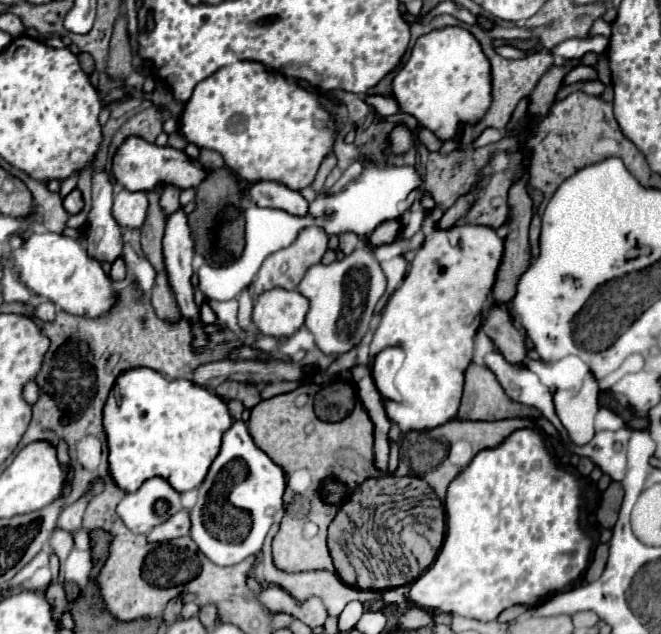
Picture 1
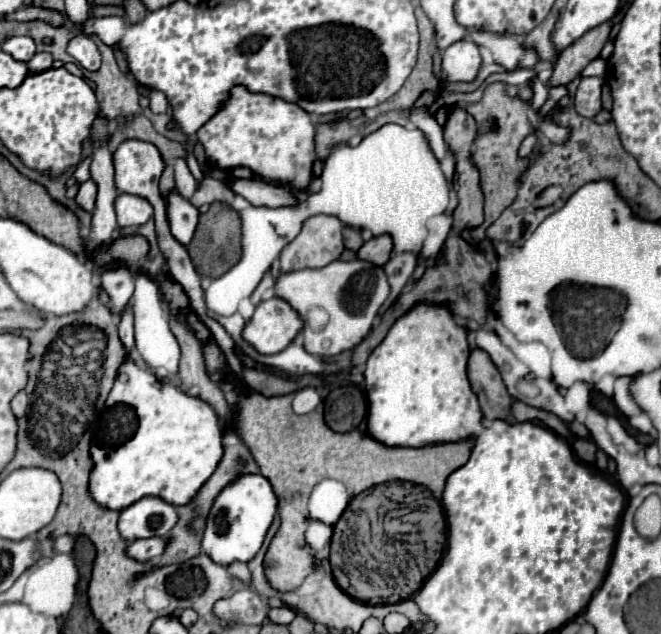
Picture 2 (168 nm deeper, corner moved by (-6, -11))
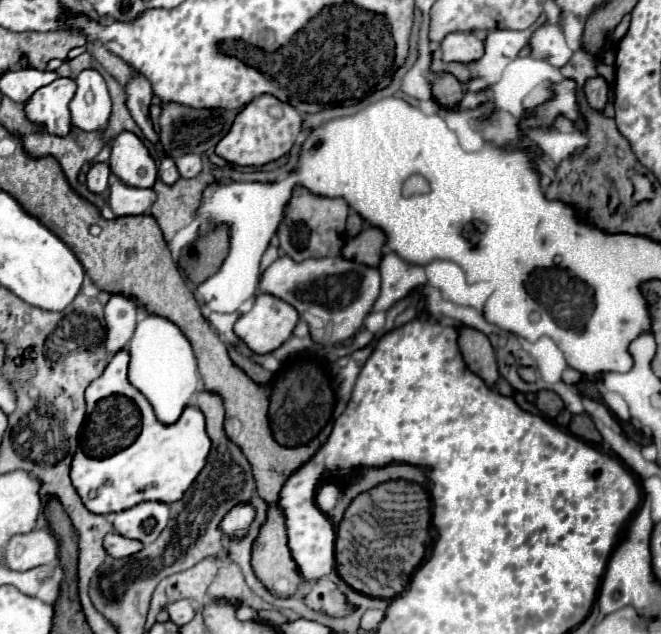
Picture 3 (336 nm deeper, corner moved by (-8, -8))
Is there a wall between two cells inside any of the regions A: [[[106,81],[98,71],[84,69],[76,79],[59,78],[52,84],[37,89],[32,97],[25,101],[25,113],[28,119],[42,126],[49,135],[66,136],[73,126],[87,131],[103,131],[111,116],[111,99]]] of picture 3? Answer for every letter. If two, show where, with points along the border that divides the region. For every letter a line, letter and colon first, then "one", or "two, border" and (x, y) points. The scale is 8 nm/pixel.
A: two, border (74, 79), (75, 91), (68, 102), (69, 117), (73, 125)

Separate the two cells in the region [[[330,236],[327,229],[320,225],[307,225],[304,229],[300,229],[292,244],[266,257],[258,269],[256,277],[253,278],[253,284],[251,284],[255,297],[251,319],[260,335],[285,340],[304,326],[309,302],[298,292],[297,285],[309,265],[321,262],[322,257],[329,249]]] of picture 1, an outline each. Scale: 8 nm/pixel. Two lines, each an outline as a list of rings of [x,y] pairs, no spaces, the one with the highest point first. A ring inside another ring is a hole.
[[[307,225],[304,229],[300,229],[296,240],[292,241],[292,244],[266,257],[264,263],[258,269],[256,277],[253,278],[253,284],[251,284],[254,297],[258,297],[262,292],[272,290],[272,288],[296,290],[301,276],[304,276],[305,269],[308,269],[309,265],[321,262],[322,257],[329,249],[330,236],[327,229],[320,227],[320,225]]]
[[[272,288],[254,300],[251,319],[260,335],[285,340],[304,326],[309,302],[297,289]]]

